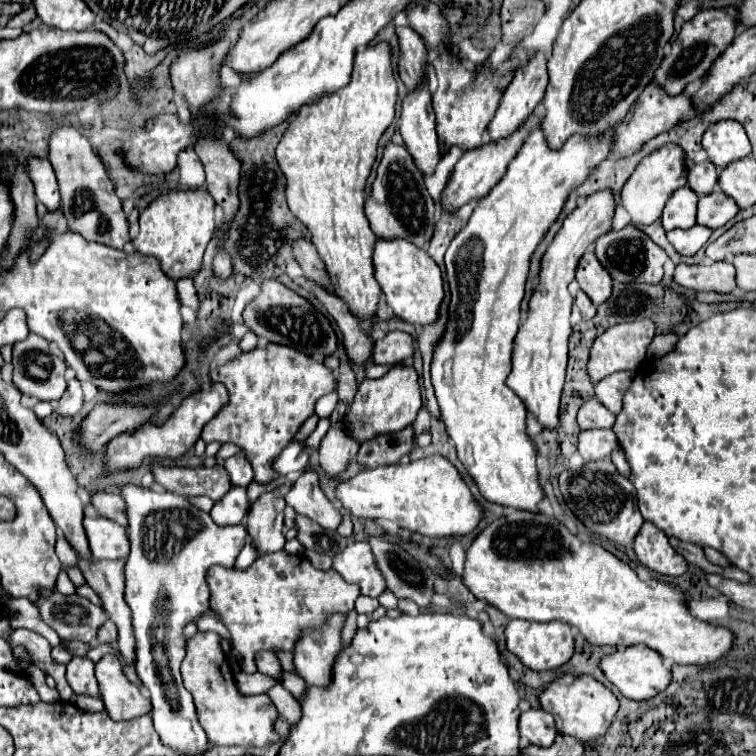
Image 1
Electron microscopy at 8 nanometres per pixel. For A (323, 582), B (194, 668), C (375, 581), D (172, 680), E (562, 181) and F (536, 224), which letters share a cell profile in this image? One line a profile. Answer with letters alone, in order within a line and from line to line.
A
B
C
D
E F

